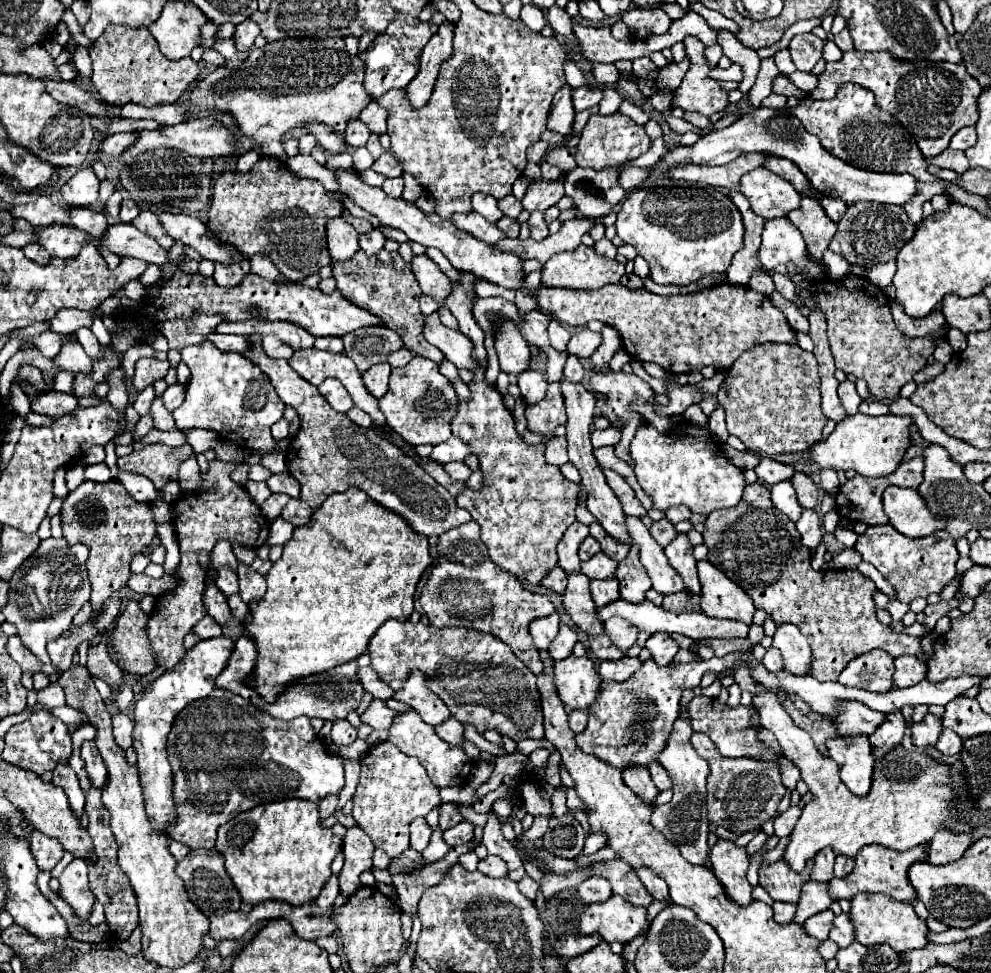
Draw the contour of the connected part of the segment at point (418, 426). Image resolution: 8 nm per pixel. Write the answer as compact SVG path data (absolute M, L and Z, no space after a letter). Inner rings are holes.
M414 356L406 366L394 368L390 376L390 388L384 398L378 400L380 410L384 412L388 426L404 436L408 444L440 444L452 436L448 432L448 420L452 418L452 408L456 408L456 392L450 386L448 378L440 374L438 364L424 356Z

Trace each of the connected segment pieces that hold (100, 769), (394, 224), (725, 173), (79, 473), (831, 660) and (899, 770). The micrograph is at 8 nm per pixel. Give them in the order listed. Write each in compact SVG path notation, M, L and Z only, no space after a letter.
M84 742L82 744L82 760L86 764L86 774L88 774L88 780L94 788L102 790L106 786L106 780L108 780L108 770L102 762L102 756L96 748L96 742Z
M338 170L338 182L344 190L344 194L348 194L360 208L364 208L366 212L370 212L372 216L376 216L380 220L382 226L390 226L390 228L398 228L402 230L412 242L418 242L426 248L438 248L456 270L466 270L472 272L478 278L484 278L492 284L504 286L508 290L520 290L524 288L524 270L522 270L522 258L514 256L510 252L502 252L478 238L474 238L472 234L468 234L466 230L460 230L452 224L452 220L444 220L438 214L424 214L420 208L416 208L416 204L410 204L402 198L392 198L388 194L382 192L382 188L374 188L368 186L360 180L358 172L354 170Z
M748 152L724 166L700 166L700 164L674 166L666 172L666 176L674 178L674 180L696 182L702 186L722 186L728 190L738 190L740 176L758 166L764 166L764 156L758 152Z
M78 464L78 466L72 466L68 468L68 474L66 474L66 482L68 482L68 490L76 490L82 482L84 482L84 464Z
M748 484L744 488L740 504L726 510L714 510L704 522L704 544L708 546L708 562L722 570L732 582L736 582L744 592L750 594L756 608L766 610L772 620L778 622L792 622L800 628L800 632L808 638L812 648L812 662L810 674L818 682L836 682L838 674L860 654L866 654L874 648L886 650L890 656L898 658L902 654L918 656L920 652L920 638L906 636L892 632L888 626L880 624L876 618L876 604L874 592L876 586L872 580L864 578L858 570L826 570L816 572L810 566L810 550L800 544L800 532L796 530L794 522L784 516L780 510L774 508L770 500L770 490L760 484Z
M756 686L752 706L760 714L760 722L770 730L786 756L800 768L802 780L814 794L814 800L804 806L794 832L790 834L790 846L784 852L784 860L792 870L802 872L808 858L814 858L822 848L832 846L836 854L854 858L866 844L882 844L892 850L908 850L918 844L926 844L938 830L968 832L972 830L966 816L956 806L956 792L950 782L950 766L940 764L936 758L924 754L920 748L906 750L902 746L876 760L872 774L872 788L868 796L852 794L840 780L838 764L822 756L810 734L794 724L790 714L780 706L780 700L764 686Z

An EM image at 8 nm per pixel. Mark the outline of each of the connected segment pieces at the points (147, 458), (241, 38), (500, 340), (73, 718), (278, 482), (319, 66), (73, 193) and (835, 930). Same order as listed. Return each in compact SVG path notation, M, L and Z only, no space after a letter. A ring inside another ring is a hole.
M148 444L144 450L118 458L118 470L146 476L148 480L154 482L158 490L162 490L170 480L178 480L180 464L192 454L194 450L190 444L180 448L170 448L164 444Z
M250 18L244 20L238 28L236 28L236 34L234 34L234 40L236 40L236 46L238 48L252 48L254 46L254 38L260 34L260 26L256 22L252 22Z
M494 320L494 330L496 330L496 352L498 352L498 360L500 360L500 368L508 374L520 374L524 370L528 370L530 364L530 350L528 344L524 342L520 330L516 328L514 322L510 320Z
M70 706L54 708L54 710L52 710L52 714L54 714L56 718L60 718L64 724L68 724L70 732L74 732L74 730L78 730L78 728L82 728L82 726L84 726L84 722L82 722L82 718L80 718L80 712L78 712L78 710L74 710L74 708L70 708Z
M288 472L270 476L266 480L266 484L268 484L268 488L272 492L282 492L282 494L288 494L292 498L298 498L300 496L300 484L298 484L298 480L292 474L288 474Z
M284 38L266 44L266 48L252 48L244 68L236 72L228 72L226 68L216 68L204 80L200 80L194 92L188 98L190 108L218 108L228 110L244 136L256 140L256 148L264 152L264 156L272 156L276 160L287 160L281 147L281 138L290 128L300 128L304 122L320 120L330 126L334 132L344 132L350 120L356 120L360 112L372 102L372 96L364 90L364 62L360 56L352 56L346 52L346 44L342 38Z
M90 166L80 168L62 188L62 198L70 204L70 206L78 206L78 208L90 208L96 198L98 198L98 186L100 180L96 178L94 170Z
M840 914L834 918L834 926L832 926L828 938L834 940L840 948L854 942L854 928L852 928L852 922L848 920L848 914Z

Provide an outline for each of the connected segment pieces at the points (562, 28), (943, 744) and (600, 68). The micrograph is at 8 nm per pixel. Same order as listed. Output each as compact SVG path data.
M552 6L546 12L546 20L550 22L550 26L554 28L554 32L558 32L560 36L568 38L570 42L574 42L574 34L572 34L572 18L566 14L566 10Z
M944 730L938 744L936 744L936 750L940 750L944 756L952 756L952 754L958 754L962 750L962 738L954 732L954 730Z
M594 64L592 72L594 72L596 82L600 82L600 84L612 86L618 80L618 72L616 72L614 64Z

